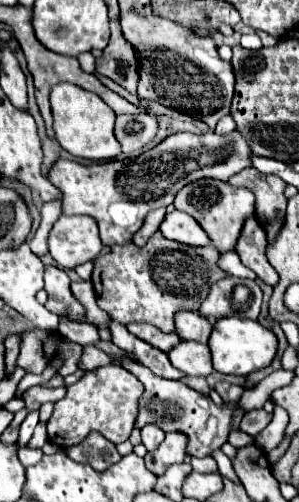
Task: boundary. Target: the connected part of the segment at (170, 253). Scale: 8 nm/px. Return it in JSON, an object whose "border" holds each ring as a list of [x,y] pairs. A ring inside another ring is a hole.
{"border":[[[156,231],[144,247],[136,247],[132,241],[114,245],[94,261],[92,283],[98,307],[122,325],[150,323],[164,333],[172,333],[174,315],[182,309],[198,311],[210,287],[228,277],[226,271],[218,267],[218,255],[212,245],[190,247],[166,239],[160,231]]]}

